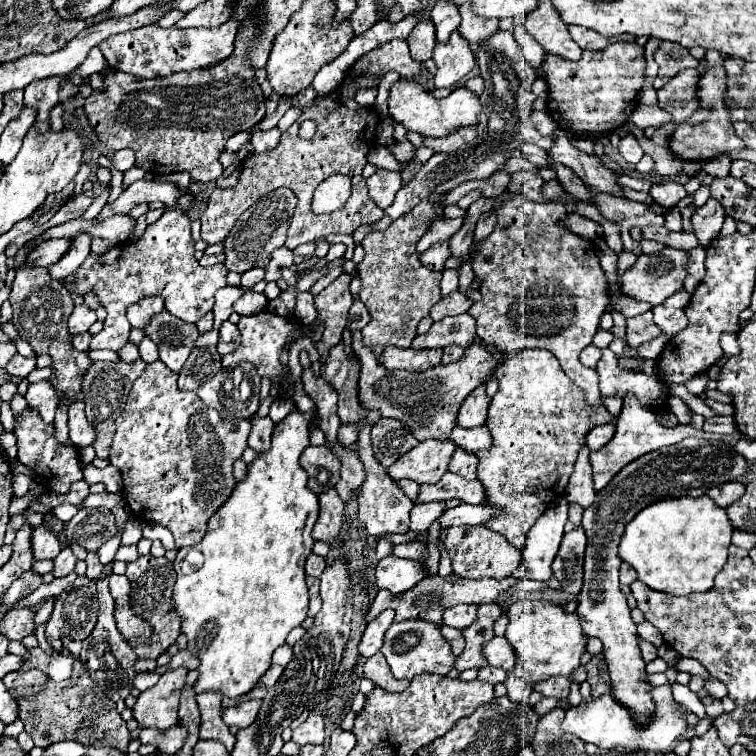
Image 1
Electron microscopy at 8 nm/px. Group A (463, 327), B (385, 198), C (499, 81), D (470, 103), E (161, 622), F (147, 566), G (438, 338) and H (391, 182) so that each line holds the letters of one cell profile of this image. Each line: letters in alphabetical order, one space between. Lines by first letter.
A G
B H
C
D
E F

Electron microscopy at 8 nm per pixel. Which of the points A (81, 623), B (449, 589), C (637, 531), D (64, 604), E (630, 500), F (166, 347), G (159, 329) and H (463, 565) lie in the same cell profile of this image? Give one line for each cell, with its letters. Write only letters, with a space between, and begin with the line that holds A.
A D
B
C
E
F G
H

